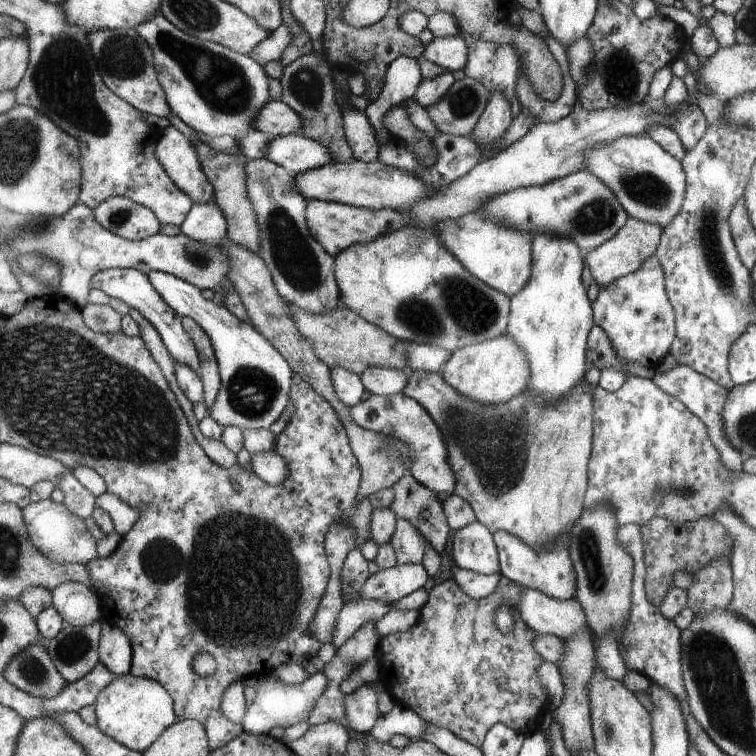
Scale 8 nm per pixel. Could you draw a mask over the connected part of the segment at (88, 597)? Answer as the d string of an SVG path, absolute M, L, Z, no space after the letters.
M66 581L53 593L58 614L65 623L83 627L104 616L99 597L85 584Z

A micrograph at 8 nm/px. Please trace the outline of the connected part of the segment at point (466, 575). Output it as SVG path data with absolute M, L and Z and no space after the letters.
M453 555L449 558L452 566L452 579L460 586L460 589L470 597L479 599L488 596L498 584L502 574L500 572L491 575L483 575L472 572L466 568L460 568L455 562Z

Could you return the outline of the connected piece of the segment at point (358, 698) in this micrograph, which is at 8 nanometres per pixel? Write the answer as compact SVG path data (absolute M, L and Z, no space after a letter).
M368 683L345 695L346 714L351 730L356 733L369 733L382 714L378 706L377 690Z

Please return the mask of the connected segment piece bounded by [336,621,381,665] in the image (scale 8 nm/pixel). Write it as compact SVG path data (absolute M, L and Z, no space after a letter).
M377 621L362 625L344 644L336 648L337 655L348 663L360 665L374 655L378 655L381 636L376 632Z

